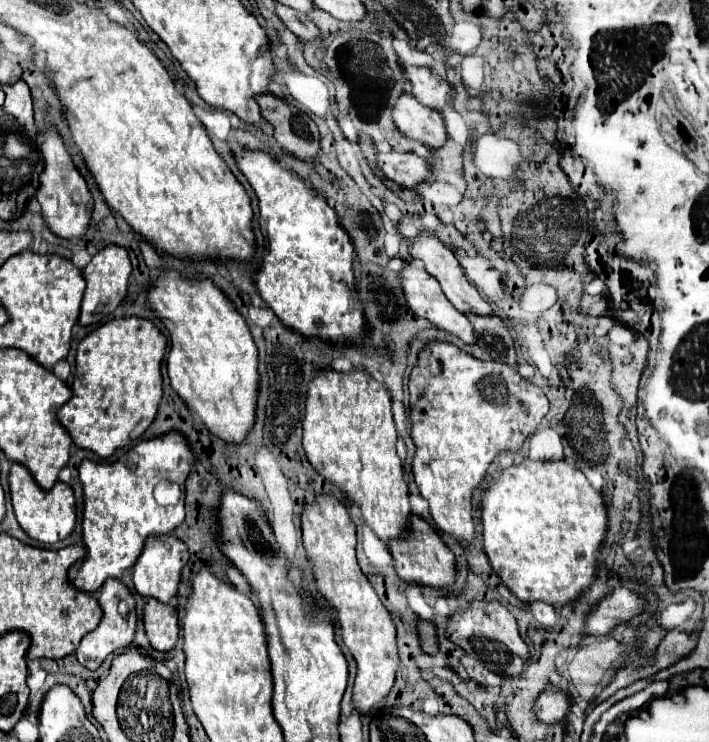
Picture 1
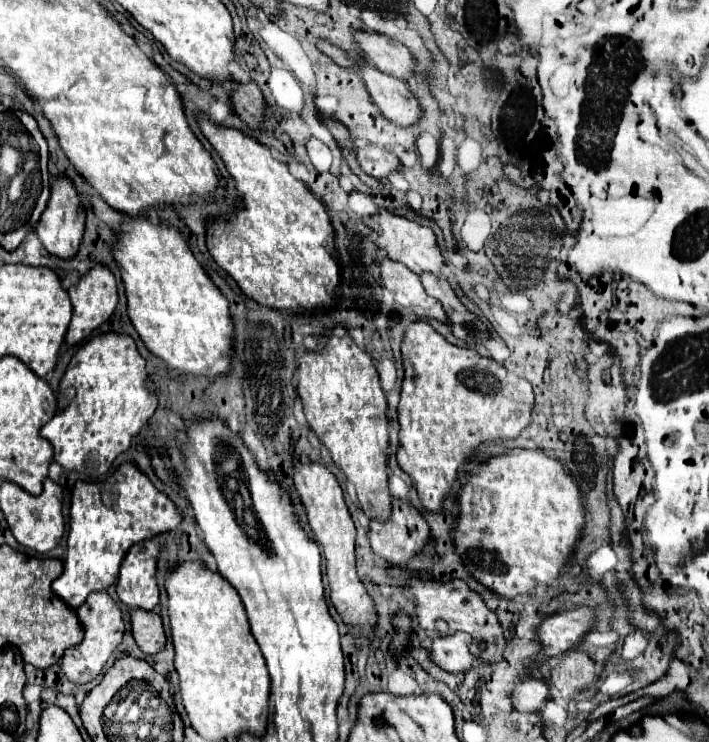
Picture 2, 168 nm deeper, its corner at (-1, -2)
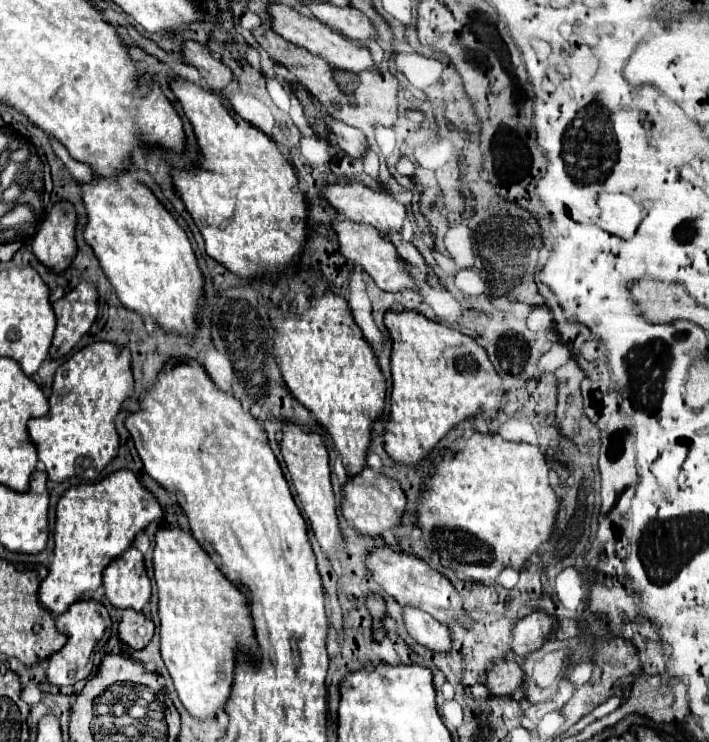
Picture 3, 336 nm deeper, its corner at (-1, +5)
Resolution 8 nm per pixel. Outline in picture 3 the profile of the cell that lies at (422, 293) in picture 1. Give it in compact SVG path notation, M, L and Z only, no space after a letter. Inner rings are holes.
M332 218L330 226L338 236L340 254L344 258L348 258L350 262L362 266L362 270L366 270L372 276L372 280L376 282L378 288L388 290L388 292L398 292L402 288L416 290L414 280L408 274L408 270L404 268L402 260L398 258L394 244L386 236L382 236L374 226L368 226L368 224L362 224L362 222L352 222L352 220L338 220L338 218Z

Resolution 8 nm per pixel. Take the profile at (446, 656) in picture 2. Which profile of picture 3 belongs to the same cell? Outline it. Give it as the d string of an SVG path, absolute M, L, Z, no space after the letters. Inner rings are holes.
M404 608L402 620L406 626L406 632L422 646L432 650L448 650L450 648L450 630L446 624L438 622L430 614L418 610L418 608Z

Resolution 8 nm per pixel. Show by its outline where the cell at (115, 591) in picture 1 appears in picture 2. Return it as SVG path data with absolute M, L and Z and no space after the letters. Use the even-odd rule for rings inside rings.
M106 591L90 593L90 597L84 601L84 605L78 607L76 613L78 613L78 619L82 621L82 627L84 627L84 639L82 639L82 643L70 647L64 653L60 665L62 665L62 671L68 675L70 681L88 683L88 681L92 681L92 679L96 679L100 675L100 671L106 665L108 657L122 643L126 623L124 623L124 615L122 615L120 607L118 607L118 603Z

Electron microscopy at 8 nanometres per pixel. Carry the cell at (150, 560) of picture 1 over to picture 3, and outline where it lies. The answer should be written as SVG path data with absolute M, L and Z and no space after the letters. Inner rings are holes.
M130 546L120 558L116 558L116 562L110 562L110 566L104 570L102 586L114 608L132 608L140 612L150 600L152 592L142 552Z

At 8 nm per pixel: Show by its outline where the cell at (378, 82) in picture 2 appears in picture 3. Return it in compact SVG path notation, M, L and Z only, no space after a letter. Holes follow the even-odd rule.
M270 2L270 6L266 8L266 12L270 14L272 18L272 30L276 34L280 34L282 38L286 38L288 42L292 44L298 44L298 46L304 46L306 50L310 50L312 54L318 54L322 56L324 60L328 60L334 68L340 68L340 70L348 70L348 72L364 72L364 70L370 70L374 68L374 60L370 56L370 52L360 46L356 40L350 40L346 36L342 36L340 32L328 28L326 24L322 24L318 18L310 16L306 8L290 8L290 6L284 6L284 4L276 4L276 2Z

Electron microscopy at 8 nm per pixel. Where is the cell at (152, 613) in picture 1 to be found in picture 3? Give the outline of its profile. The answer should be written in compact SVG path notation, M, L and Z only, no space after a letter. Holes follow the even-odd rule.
M124 610L118 624L118 638L132 650L142 650L154 636L154 622L136 610Z

